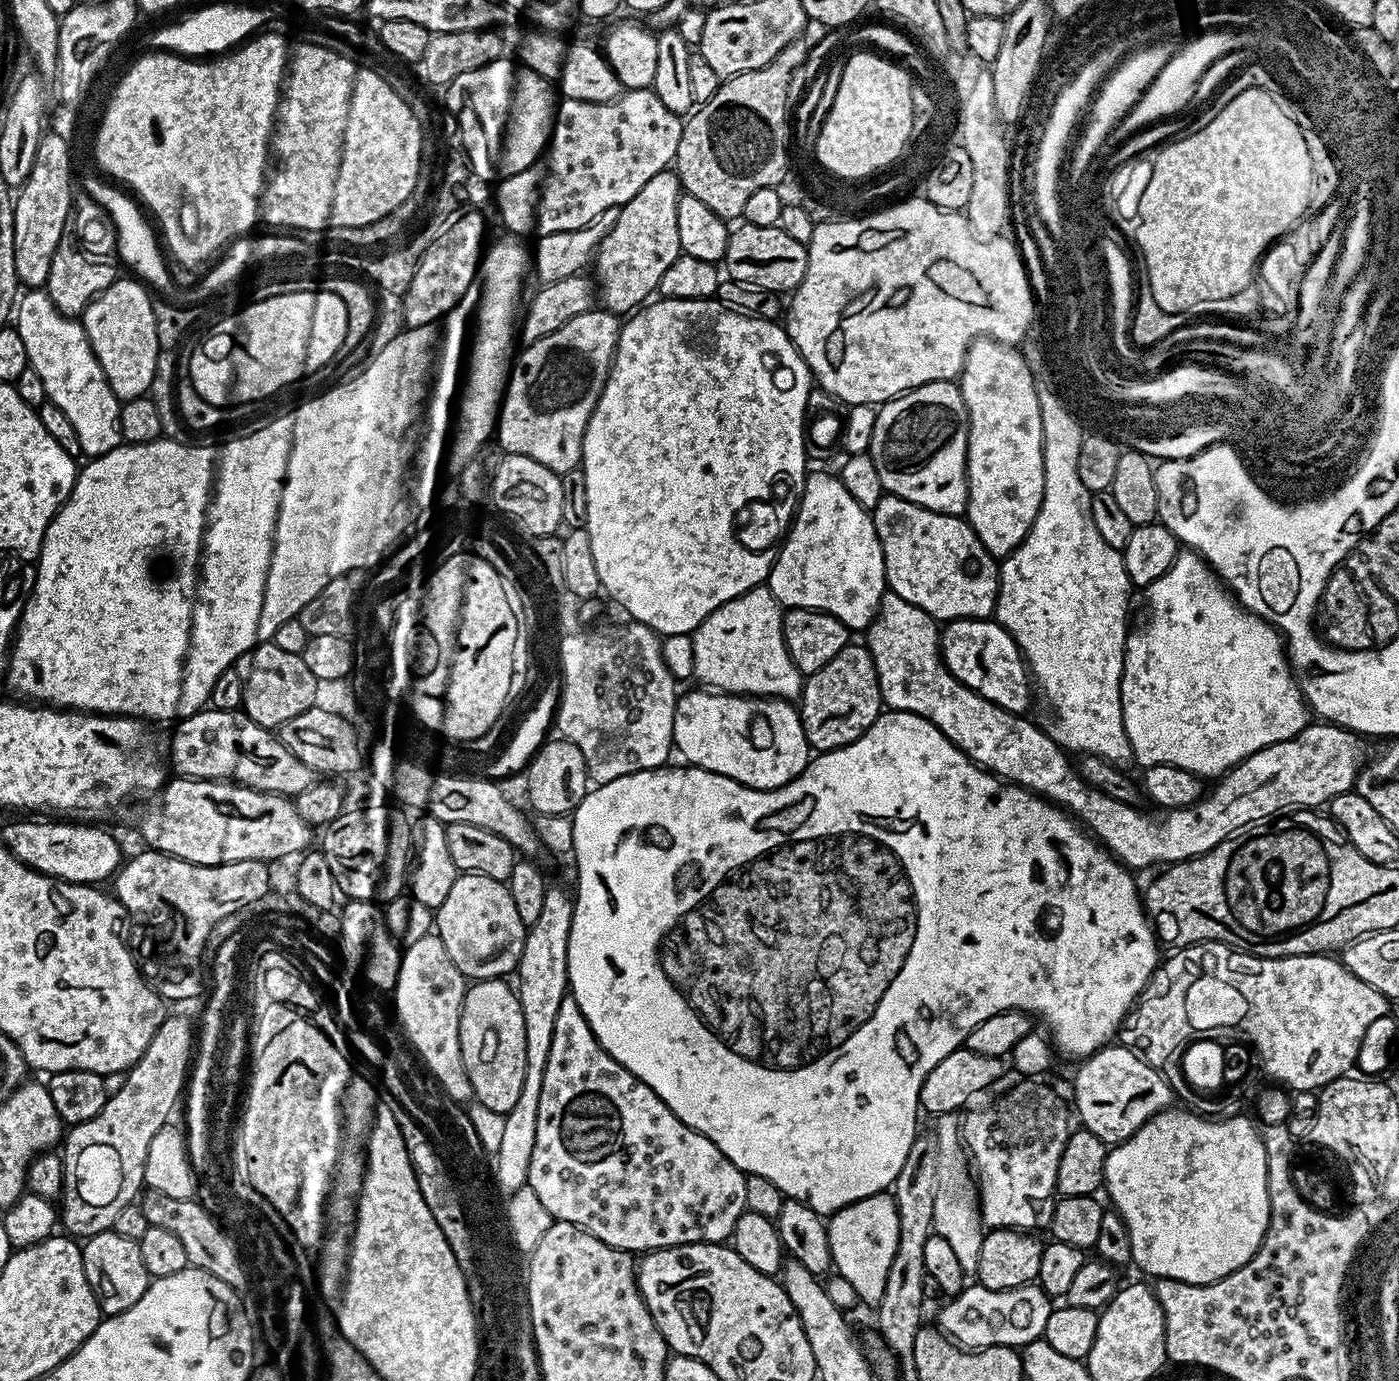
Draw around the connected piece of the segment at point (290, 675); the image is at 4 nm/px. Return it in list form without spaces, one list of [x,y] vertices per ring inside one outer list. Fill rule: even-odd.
[[[261,642],[255,648],[244,652],[235,665],[238,678],[242,678],[242,710],[258,726],[279,730],[290,718],[298,718],[316,703],[318,682],[306,667],[303,656],[289,654],[271,642]]]

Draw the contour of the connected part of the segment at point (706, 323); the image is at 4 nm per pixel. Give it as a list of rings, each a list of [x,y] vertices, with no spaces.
[[[656,298],[633,311],[623,321],[612,370],[584,435],[582,467],[586,478],[587,529],[601,589],[609,592],[613,602],[625,608],[635,623],[645,624],[661,637],[687,636],[695,632],[710,614],[714,614],[718,606],[746,594],[751,588],[761,587],[767,581],[780,553],[780,545],[792,527],[800,495],[804,492],[804,477],[810,468],[804,457],[804,444],[806,417],[809,415],[808,395],[812,388],[814,377],[808,370],[807,362],[777,321],[738,314],[721,300]]]

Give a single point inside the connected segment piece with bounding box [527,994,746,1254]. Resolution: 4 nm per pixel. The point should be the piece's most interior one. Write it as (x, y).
(610, 1157)

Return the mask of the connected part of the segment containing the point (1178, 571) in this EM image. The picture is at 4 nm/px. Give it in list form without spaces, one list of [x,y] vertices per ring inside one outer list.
[[[1191,550],[1177,551],[1174,562],[1162,578],[1158,578],[1146,589],[1148,595],[1148,621],[1140,633],[1136,630],[1129,631],[1127,640],[1124,641],[1124,669],[1120,693],[1122,694],[1122,718],[1126,726],[1126,738],[1130,738],[1133,761],[1141,769],[1150,766],[1174,766],[1182,770],[1190,770],[1195,776],[1201,778],[1219,778],[1226,772],[1232,771],[1237,764],[1241,764],[1250,754],[1258,754],[1266,746],[1274,746],[1274,742],[1286,742],[1298,735],[1310,723],[1310,709],[1292,670],[1286,655],[1286,644],[1281,633],[1269,624],[1263,616],[1255,611],[1247,612],[1245,605],[1231,591],[1224,589],[1224,584],[1216,576],[1211,564],[1198,552]]]

